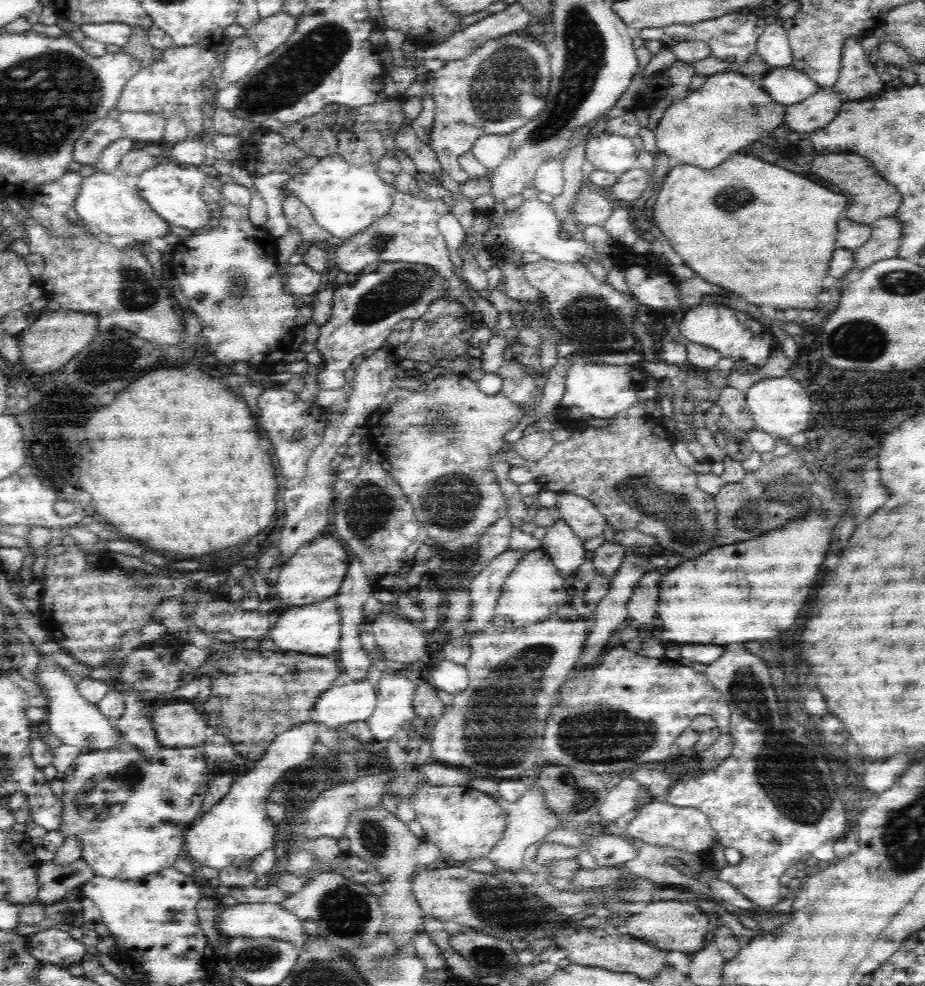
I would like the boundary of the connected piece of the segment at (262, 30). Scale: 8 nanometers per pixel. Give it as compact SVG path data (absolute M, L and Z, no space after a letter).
M282 10L274 16L258 22L245 35L252 36L257 46L259 58L263 59L279 46L282 46L292 36L296 25L297 20Z

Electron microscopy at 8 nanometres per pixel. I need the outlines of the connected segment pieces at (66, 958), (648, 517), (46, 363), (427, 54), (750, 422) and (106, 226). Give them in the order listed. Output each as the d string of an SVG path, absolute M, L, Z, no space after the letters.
M45 928L27 937L28 952L41 964L50 963L68 969L81 963L88 948L75 940L68 931Z
M642 404L634 405L626 410L620 411L618 414L612 416L612 418L609 418L609 420L610 422L605 424L605 426L581 426L578 431L572 433L571 436L565 440L556 442L552 447L552 450L548 453L548 458L544 458L544 460L542 460L542 462L538 462L538 464L525 462L514 449L506 450L506 452L504 452L504 457L507 458L507 462L512 467L522 466L528 468L531 473L531 482L540 484L543 489L548 489L556 493L564 491L565 493L580 495L588 500L591 500L596 505L596 508L600 511L600 513L602 513L602 516L606 519L607 526L612 528L614 532L617 533L625 530L636 530L646 536L655 538L657 543L654 550L670 550L670 552L674 552L674 554L680 554L680 556L682 556L682 560L680 560L680 562L696 560L696 556L702 556L704 552L708 552L708 550L716 548L715 532L717 525L717 504L714 500L714 495L702 491L702 489L698 486L698 475L695 470L693 468L686 468L686 466L683 466L680 463L678 456L672 450L673 431L671 427L665 421L659 421L654 416L651 416L649 412L645 411Z
M65 308L42 310L42 313L31 326L27 327L26 334L20 339L22 365L34 375L64 368L76 354L80 354L96 338L99 317L96 316L96 312L84 312L83 310L66 310Z
M519 3L508 5L503 11L489 15L474 24L468 25L460 30L460 32L454 33L454 36L451 36L446 42L438 46L416 49L415 56L419 60L446 60L446 62L462 60L472 53L475 53L489 40L497 39L513 32L522 31L526 26L530 26L531 23L532 20L528 9L524 8Z
M729 386L725 387L720 391L716 405L721 408L720 412L724 412L726 416L729 416L736 428L747 433L756 429L754 419L747 407L746 392L744 390Z
M100 172L84 177L82 188L78 198L75 200L75 211L78 213L79 218L82 218L84 222L80 224L88 224L92 228L98 230L98 235L96 236L130 236L132 242L136 244L148 244L156 238L165 238L168 234L172 234L171 224L166 222L146 201L138 194L137 188L130 188L126 186L124 180L112 176L112 173Z

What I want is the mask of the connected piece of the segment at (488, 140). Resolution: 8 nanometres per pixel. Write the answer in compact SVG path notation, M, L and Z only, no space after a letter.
M508 135L480 136L472 144L472 154L476 160L485 166L488 171L493 171L506 160L511 149L511 138Z

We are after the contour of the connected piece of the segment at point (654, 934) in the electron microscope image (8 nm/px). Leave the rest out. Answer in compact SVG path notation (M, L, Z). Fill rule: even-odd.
M654 901L649 905L641 906L627 917L624 929L628 934L640 938L653 948L662 951L679 951L684 954L694 955L706 944L708 934L708 919L696 905L684 901Z

